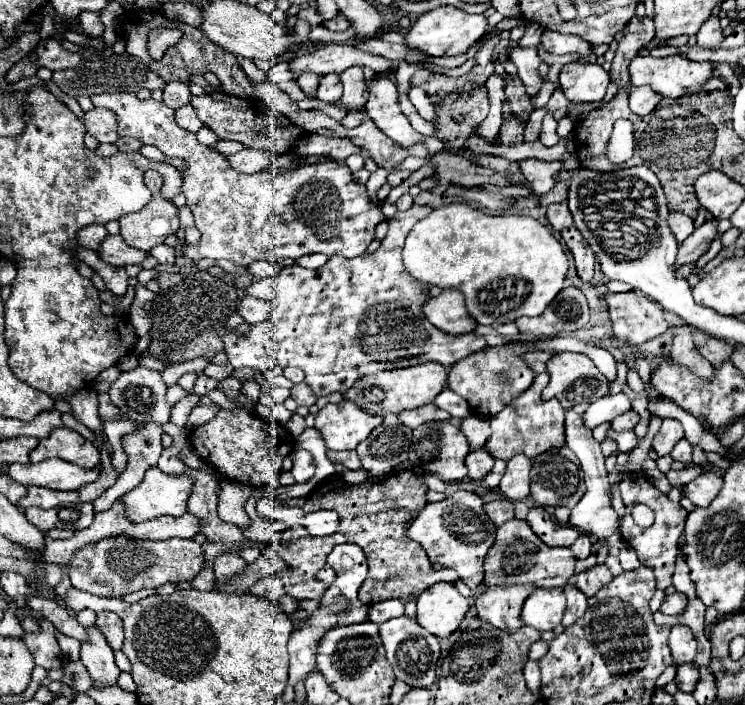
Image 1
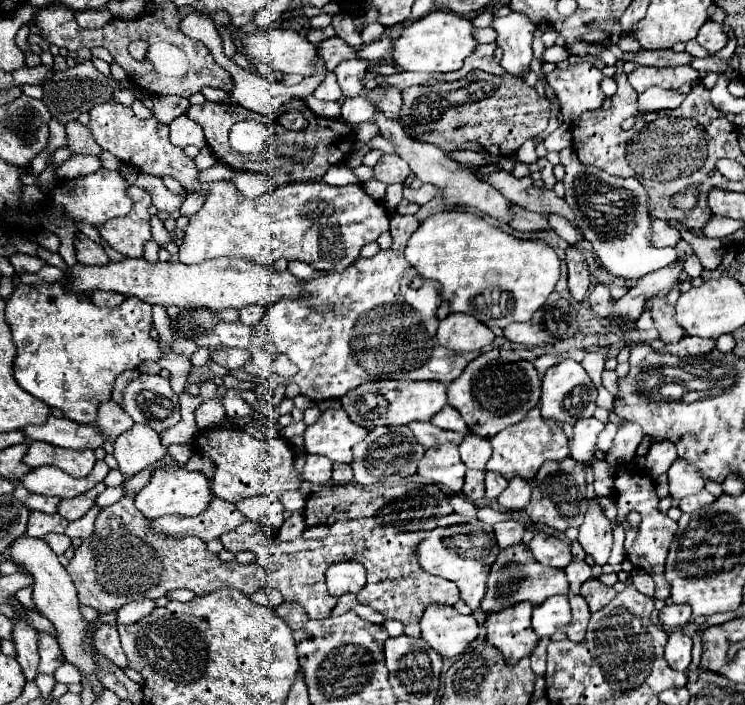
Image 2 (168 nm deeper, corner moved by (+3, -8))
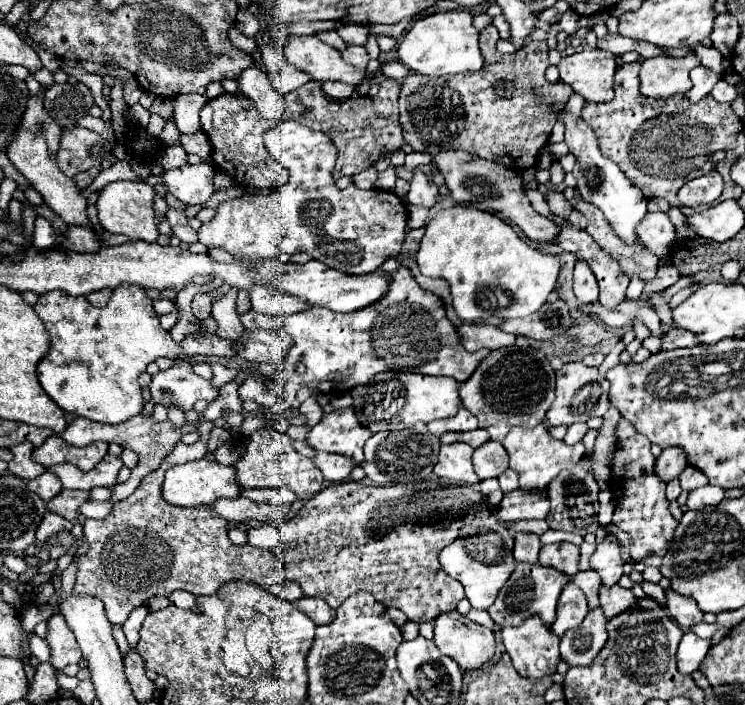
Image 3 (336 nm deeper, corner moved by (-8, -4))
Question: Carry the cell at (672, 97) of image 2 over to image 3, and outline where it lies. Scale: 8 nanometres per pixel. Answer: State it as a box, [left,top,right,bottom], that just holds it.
[686,65,722,103]

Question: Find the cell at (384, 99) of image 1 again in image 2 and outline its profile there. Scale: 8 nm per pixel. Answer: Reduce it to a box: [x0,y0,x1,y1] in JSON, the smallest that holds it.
[373,111,511,223]

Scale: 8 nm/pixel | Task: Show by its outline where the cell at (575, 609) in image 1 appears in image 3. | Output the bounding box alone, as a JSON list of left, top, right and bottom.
[560,607,606,667]

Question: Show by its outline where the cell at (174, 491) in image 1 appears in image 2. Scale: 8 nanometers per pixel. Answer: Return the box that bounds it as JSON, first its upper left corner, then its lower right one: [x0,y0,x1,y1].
[135,467,211,519]

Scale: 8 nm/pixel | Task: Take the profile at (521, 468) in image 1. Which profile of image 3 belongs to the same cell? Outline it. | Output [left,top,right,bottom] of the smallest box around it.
[496,491,550,523]

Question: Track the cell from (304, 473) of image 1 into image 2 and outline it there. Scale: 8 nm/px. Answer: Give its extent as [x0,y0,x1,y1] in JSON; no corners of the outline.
[301,455,331,485]

